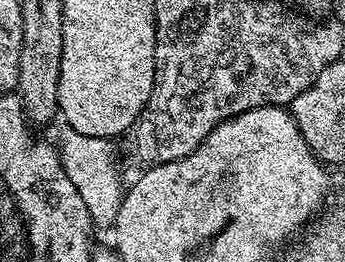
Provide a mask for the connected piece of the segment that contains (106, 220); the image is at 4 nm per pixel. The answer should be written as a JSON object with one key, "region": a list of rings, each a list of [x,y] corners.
{"region":[[[69,128],[62,130],[63,138],[59,141],[57,159],[65,167],[65,175],[77,187],[85,207],[89,207],[89,215],[96,226],[114,226],[117,211],[123,202],[125,185],[119,182],[119,169],[115,166],[115,149],[106,137],[81,135]]]}

